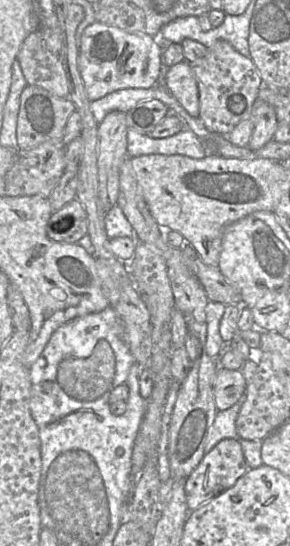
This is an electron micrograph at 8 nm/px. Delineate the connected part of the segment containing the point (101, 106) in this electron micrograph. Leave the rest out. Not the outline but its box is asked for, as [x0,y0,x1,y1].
[90,84,201,133]

